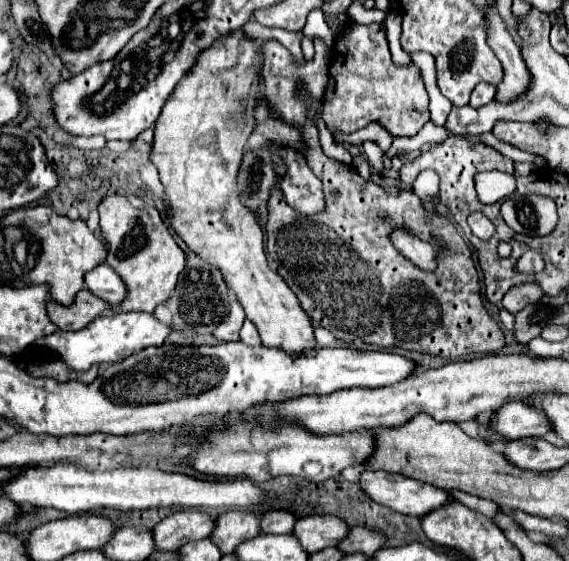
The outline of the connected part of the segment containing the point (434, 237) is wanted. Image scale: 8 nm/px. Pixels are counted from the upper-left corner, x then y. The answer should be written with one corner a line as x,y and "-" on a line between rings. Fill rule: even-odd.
320,38
314,40
314,46
316,46
314,58
304,60
300,66
296,62
296,58
290,52
284,52
284,46
278,44
276,40
262,42
264,96
270,104
270,108
274,108
278,118
282,118
286,124
292,124
300,130
302,142
306,144
306,150
300,154
306,158
310,170
322,180
322,190
324,190
324,198
326,198
324,212
306,216
286,204
286,200
282,196
282,188
278,184
274,184
270,188
266,248
274,260
274,268
278,270
278,274
282,274
286,284
294,290
304,312
344,342
362,340
366,344
376,344
380,348
402,348
402,350
414,350
414,352
424,352
424,354
442,356
442,358
460,358
466,354
500,352
506,346
504,332
500,330
498,322
488,314
488,310
482,304
478,272
472,262
472,250
466,244
466,240
462,238
462,234
458,232
458,228
454,226
454,222
446,214
428,212
422,206
422,200
414,192
402,192
398,196
392,196
384,188
376,186
374,182
364,180
354,170
352,164
342,164
338,160
328,158
322,152
316,122
312,122
308,118
306,102
300,100
296,94
298,84
302,84
304,92
312,100
322,102
322,96
324,96
324,90
328,84
328,52
330,50
324,44
324,40
320,40

